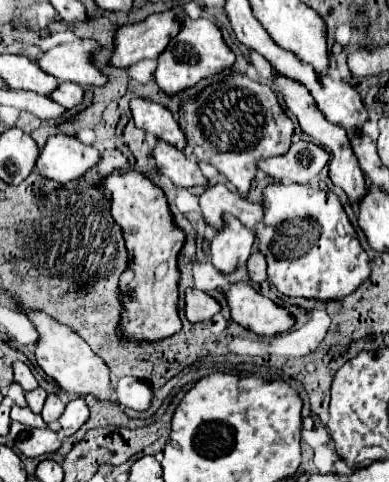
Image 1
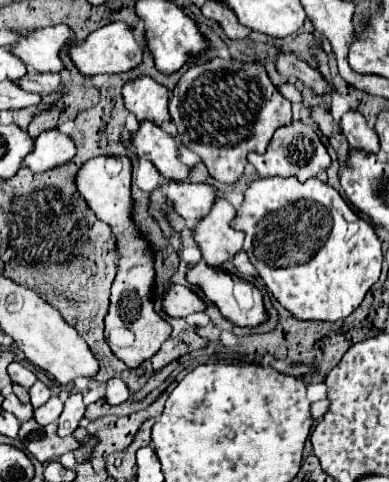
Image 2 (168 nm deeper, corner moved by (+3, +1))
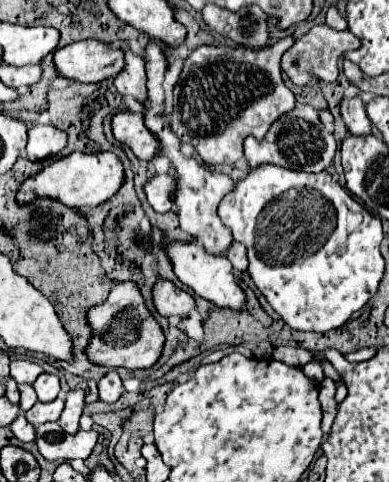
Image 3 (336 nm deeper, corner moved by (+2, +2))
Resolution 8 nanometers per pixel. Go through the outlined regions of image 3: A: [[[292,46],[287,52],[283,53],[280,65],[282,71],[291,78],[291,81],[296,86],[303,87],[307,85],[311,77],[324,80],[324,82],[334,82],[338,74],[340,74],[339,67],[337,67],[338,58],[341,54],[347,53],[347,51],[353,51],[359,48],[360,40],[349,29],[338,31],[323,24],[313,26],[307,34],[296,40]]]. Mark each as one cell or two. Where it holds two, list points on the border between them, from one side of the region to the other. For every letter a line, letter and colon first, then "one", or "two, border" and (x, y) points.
A: one

